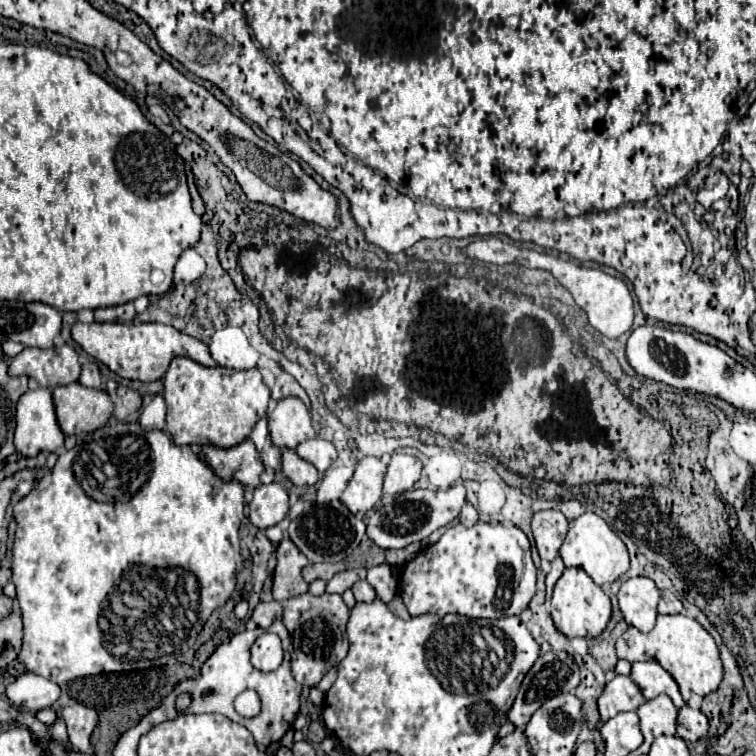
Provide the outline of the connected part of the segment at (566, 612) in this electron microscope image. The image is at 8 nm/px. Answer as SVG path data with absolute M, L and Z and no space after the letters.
M566 568L554 586L552 594L552 620L566 636L596 638L606 628L612 615L611 600L582 568Z

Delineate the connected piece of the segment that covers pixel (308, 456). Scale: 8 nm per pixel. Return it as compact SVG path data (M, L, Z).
M312 438L312 440L304 440L298 444L296 448L296 454L314 464L318 468L318 472L326 472L332 462L336 460L336 448L332 446L332 442L328 440L322 440L322 438Z

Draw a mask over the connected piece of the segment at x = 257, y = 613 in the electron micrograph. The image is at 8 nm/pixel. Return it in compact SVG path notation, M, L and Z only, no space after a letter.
M270 600L270 602L260 602L254 612L252 612L252 620L260 626L260 628L268 628L274 620L278 620L282 614L282 604L276 602L276 600Z

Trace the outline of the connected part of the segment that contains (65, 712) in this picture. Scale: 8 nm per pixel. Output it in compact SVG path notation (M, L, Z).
M72 704L72 706L62 708L60 716L68 728L68 738L70 738L72 750L80 752L80 754L92 752L90 750L90 734L94 730L94 726L98 724L96 710L84 706L84 704Z

